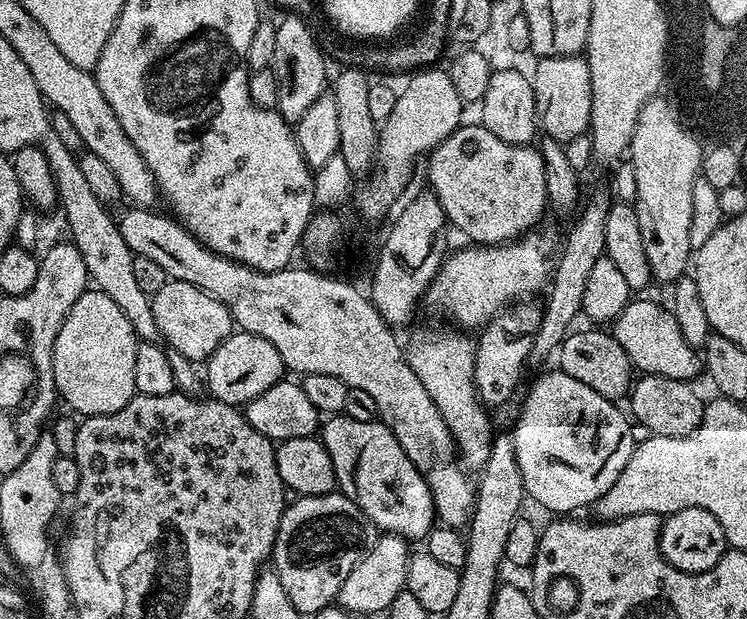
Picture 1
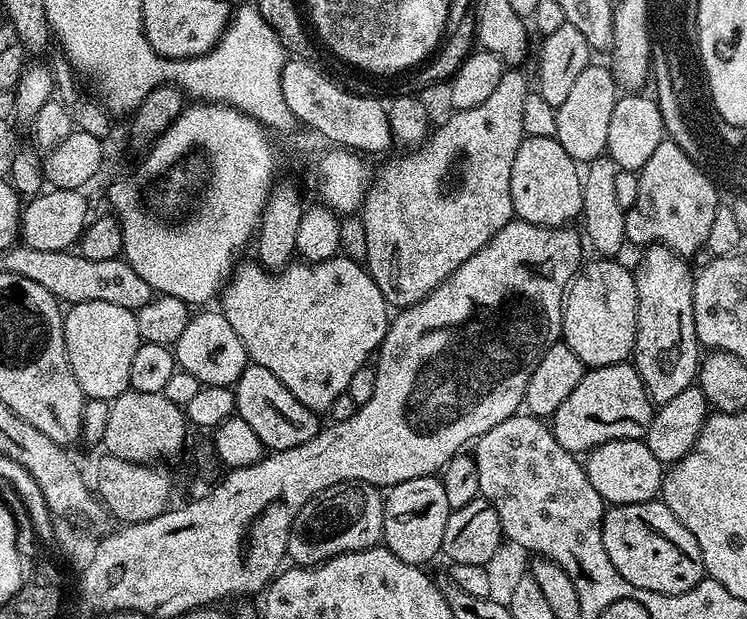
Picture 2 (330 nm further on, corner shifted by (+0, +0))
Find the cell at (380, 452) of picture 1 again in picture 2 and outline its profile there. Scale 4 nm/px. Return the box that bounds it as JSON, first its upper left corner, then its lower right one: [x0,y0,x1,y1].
[234,363,322,452]

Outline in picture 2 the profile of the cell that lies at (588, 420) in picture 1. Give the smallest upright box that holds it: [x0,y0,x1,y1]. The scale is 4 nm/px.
[583,439,662,505]

